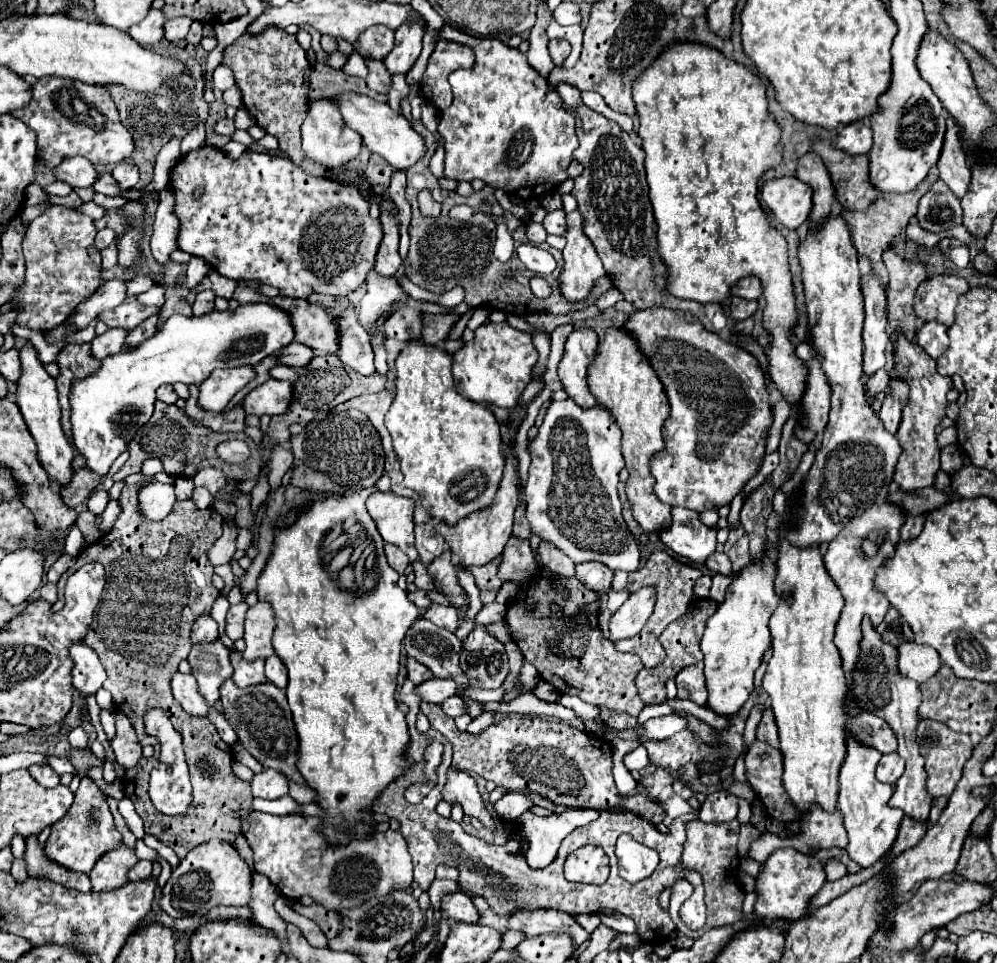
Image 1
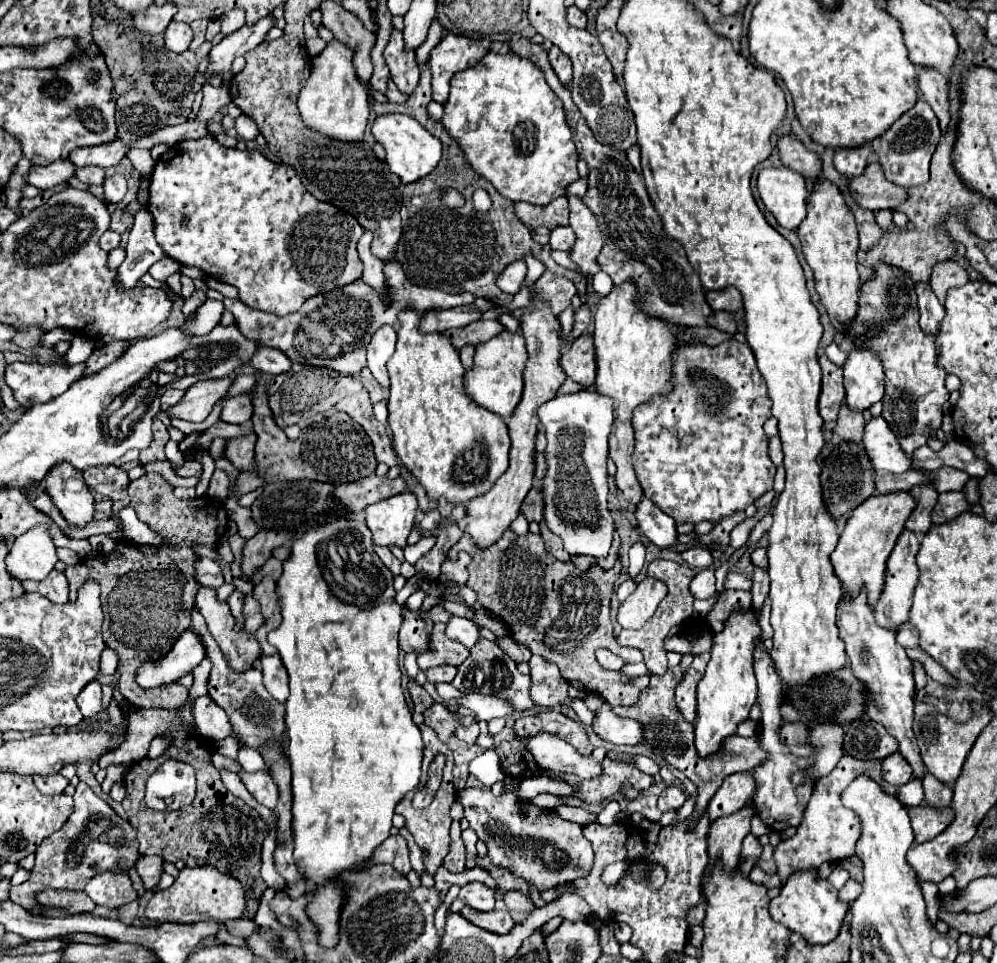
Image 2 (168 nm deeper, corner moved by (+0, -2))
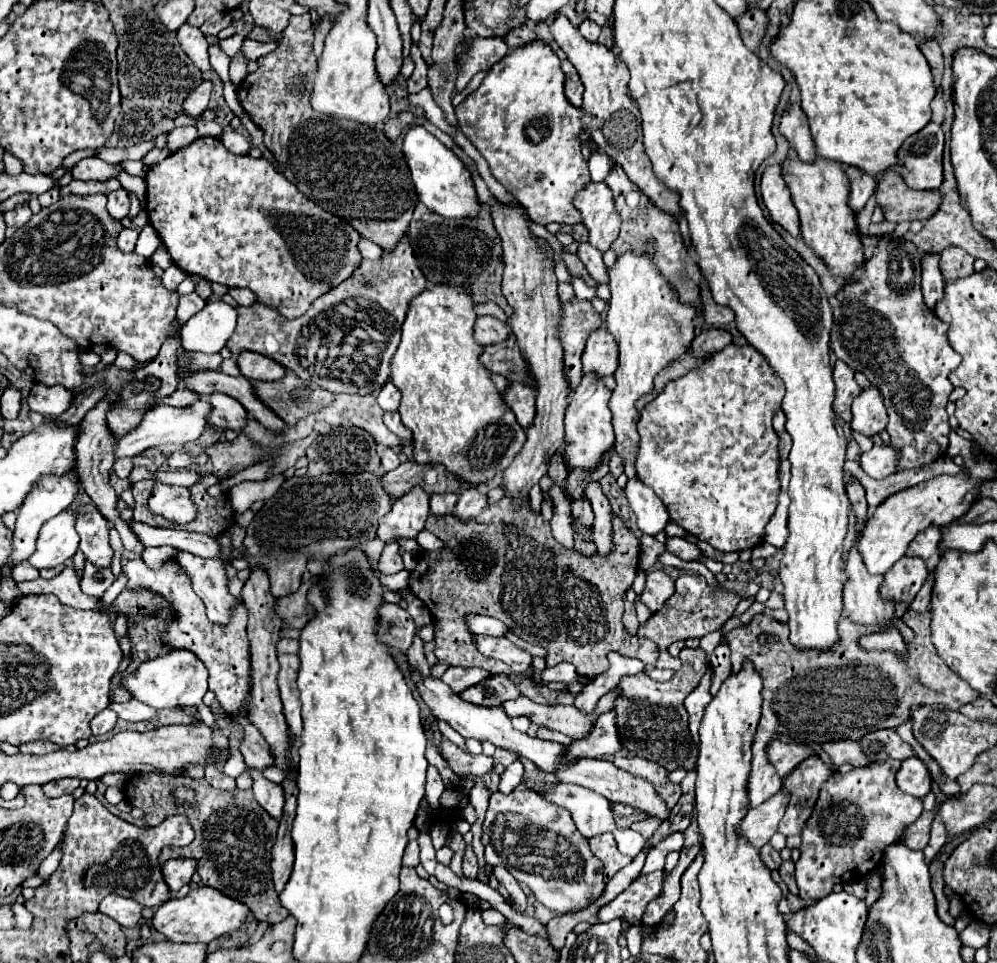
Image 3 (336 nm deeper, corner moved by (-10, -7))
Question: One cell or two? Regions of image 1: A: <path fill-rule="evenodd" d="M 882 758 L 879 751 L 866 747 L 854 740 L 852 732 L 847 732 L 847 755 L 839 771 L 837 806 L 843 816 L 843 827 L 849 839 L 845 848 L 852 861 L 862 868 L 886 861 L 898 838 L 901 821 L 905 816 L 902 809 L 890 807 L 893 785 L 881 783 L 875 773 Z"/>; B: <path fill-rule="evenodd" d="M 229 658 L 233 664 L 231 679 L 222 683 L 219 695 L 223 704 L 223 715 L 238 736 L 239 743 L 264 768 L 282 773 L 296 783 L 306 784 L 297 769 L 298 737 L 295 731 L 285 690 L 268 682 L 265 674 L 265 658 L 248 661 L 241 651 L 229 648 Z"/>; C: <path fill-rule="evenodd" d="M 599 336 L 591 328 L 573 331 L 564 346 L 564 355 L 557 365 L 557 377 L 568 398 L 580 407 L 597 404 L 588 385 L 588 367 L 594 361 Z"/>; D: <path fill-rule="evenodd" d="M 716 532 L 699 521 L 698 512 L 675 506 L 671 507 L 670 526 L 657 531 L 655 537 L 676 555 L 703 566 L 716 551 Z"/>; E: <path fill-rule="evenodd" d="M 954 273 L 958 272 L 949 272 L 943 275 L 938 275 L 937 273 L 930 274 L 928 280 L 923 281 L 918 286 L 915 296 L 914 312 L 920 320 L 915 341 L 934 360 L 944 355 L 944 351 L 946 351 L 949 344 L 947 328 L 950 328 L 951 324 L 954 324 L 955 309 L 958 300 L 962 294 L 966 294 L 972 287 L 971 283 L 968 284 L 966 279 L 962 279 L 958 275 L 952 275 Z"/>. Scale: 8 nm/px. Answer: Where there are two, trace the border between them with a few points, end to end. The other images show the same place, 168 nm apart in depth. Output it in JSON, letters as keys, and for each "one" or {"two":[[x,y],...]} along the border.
{"A":"one","B":{"two":[[231,677],[241,687],[259,682],[267,682]]},"C":"one","D":"one","E":{"two":[[920,323],[936,319],[947,327]]}}

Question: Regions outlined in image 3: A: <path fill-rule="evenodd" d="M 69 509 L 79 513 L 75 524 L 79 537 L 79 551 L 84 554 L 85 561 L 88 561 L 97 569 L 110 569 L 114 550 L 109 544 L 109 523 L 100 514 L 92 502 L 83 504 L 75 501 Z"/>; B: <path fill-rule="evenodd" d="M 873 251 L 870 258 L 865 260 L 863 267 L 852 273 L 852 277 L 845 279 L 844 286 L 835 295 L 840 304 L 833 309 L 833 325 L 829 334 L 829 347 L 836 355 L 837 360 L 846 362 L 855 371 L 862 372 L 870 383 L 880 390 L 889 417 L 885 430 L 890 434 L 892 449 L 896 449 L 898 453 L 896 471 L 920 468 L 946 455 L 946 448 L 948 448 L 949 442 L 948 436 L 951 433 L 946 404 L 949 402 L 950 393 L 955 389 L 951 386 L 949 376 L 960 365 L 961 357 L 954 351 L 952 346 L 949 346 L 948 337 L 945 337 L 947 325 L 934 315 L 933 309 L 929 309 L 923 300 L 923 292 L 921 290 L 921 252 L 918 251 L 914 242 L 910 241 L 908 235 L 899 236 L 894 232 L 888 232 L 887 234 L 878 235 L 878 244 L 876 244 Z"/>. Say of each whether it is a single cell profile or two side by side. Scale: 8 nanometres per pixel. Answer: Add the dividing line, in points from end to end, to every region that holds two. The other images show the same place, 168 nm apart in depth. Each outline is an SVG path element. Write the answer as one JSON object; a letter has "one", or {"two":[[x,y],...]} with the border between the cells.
{"A":"one","B":"one"}

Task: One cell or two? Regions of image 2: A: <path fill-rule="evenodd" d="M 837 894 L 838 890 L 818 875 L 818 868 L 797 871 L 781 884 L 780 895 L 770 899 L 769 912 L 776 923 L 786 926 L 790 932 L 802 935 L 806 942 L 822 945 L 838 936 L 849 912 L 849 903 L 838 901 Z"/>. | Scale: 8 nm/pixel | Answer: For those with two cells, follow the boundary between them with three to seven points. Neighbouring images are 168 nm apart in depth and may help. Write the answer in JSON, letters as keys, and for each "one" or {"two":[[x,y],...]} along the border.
{"A":"one"}

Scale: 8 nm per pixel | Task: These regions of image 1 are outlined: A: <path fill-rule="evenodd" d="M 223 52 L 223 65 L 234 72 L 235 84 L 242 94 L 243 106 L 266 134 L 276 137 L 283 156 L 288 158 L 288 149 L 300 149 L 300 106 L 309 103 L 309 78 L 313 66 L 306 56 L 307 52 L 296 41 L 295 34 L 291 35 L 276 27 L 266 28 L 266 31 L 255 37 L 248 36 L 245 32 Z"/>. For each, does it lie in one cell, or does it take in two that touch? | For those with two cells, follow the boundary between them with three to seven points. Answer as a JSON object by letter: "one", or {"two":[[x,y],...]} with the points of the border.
{"A":"one"}

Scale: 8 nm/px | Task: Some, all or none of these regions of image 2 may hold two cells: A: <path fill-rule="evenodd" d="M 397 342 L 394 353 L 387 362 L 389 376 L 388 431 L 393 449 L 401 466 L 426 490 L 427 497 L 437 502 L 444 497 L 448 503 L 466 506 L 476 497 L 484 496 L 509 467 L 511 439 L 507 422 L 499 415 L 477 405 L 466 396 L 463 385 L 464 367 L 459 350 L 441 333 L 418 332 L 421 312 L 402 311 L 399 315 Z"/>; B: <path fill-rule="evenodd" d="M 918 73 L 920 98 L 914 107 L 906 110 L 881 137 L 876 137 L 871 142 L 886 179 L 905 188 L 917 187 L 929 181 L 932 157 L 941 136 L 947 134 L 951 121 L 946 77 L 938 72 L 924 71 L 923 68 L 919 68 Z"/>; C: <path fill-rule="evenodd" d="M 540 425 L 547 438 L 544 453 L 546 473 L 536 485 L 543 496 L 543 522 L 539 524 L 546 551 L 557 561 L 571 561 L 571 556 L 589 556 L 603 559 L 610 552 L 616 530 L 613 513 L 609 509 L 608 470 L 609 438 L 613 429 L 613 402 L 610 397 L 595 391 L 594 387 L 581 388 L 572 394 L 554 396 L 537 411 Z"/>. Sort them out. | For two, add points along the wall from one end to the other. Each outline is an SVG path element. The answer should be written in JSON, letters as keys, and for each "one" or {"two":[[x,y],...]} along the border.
{"A":"one","B":{"two":[[920,97],[932,109],[943,133]]},"C":{"two":[[542,523],[561,541],[562,547],[571,555]]}}

